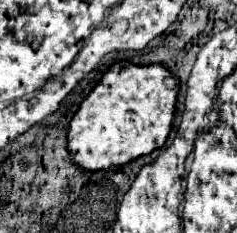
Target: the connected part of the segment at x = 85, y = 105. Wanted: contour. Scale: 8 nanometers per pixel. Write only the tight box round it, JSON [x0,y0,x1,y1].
[67,64,177,172]

